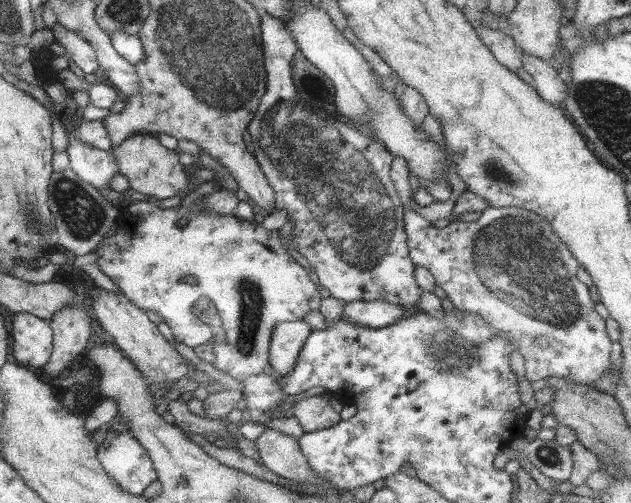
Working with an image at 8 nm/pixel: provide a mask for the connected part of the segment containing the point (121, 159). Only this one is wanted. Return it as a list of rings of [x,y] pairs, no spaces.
[[[132,135],[124,143],[111,146],[109,152],[115,159],[118,174],[125,175],[128,179],[129,189],[156,197],[157,200],[174,197],[186,190],[189,178],[184,172],[185,165],[178,160],[179,154],[163,147],[155,135]]]

